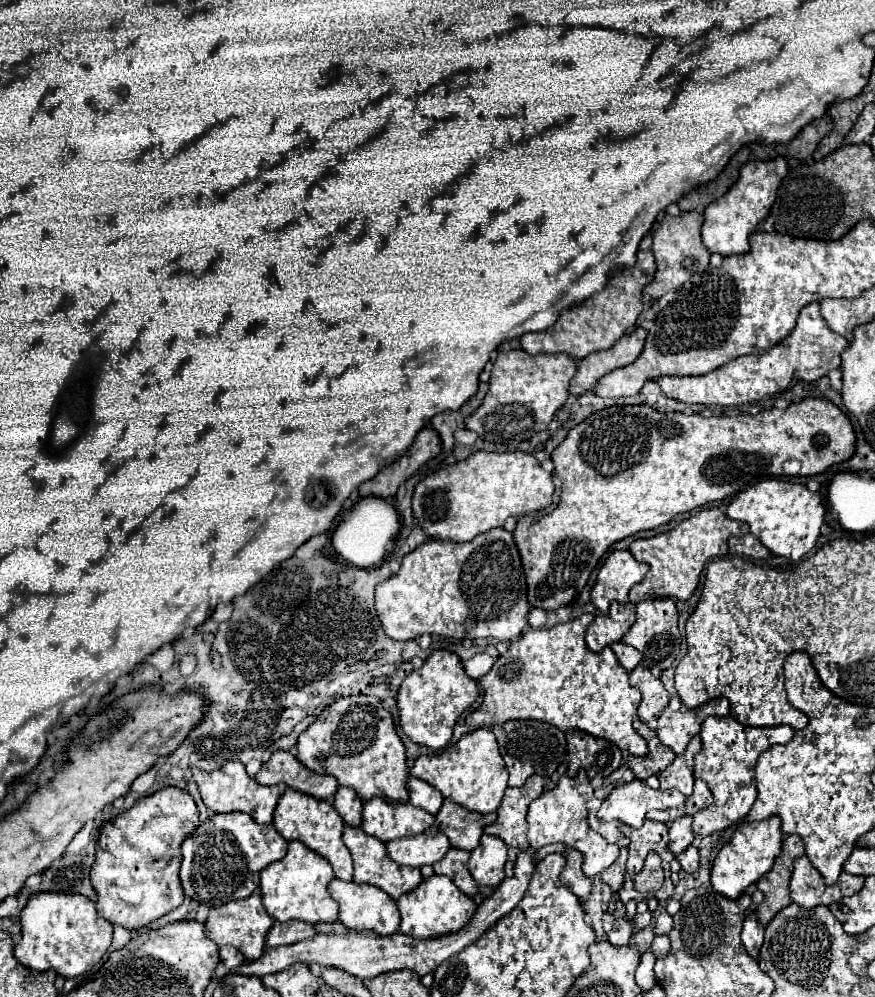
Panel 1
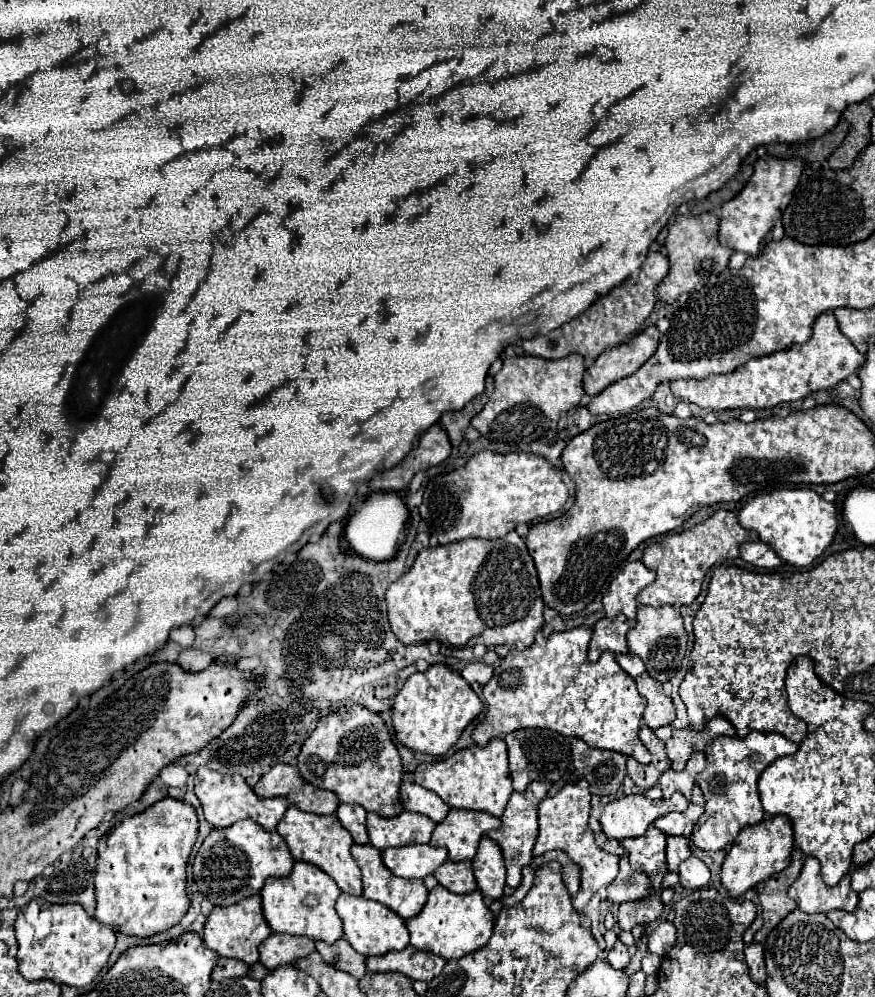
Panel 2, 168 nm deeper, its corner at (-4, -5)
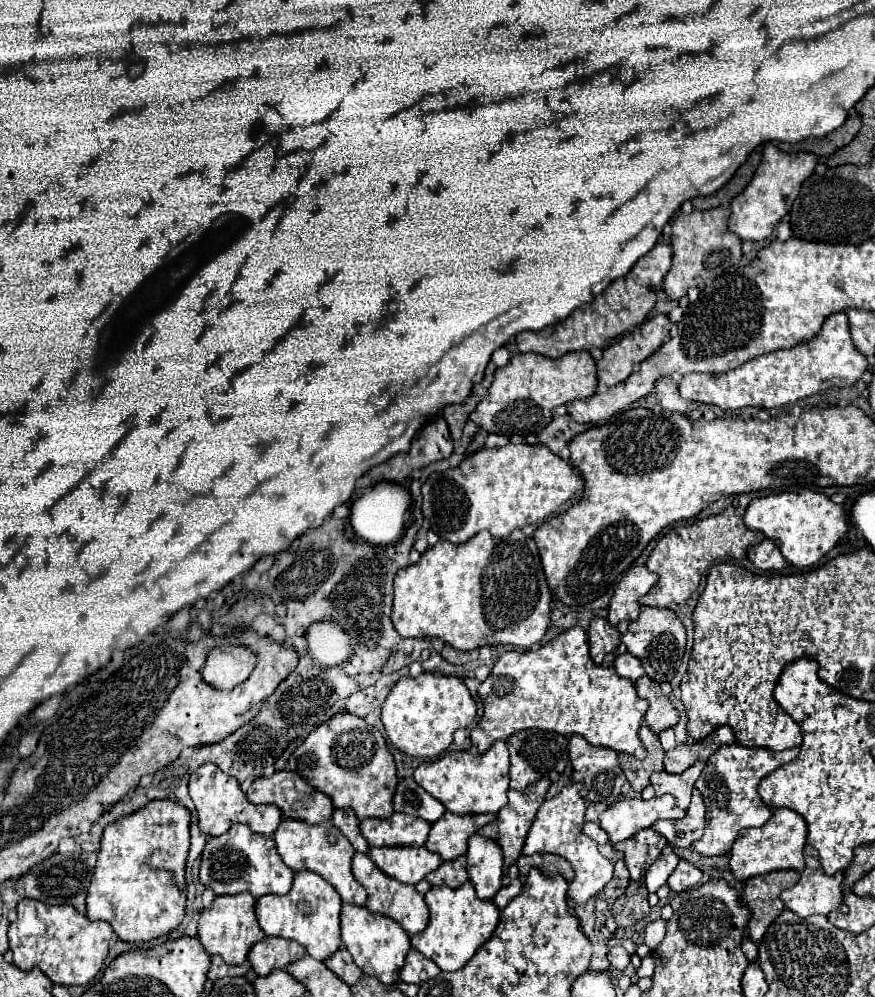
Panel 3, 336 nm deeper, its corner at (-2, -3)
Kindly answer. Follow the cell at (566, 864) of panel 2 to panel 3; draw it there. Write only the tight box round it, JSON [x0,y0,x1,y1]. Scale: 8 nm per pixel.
[517,853,575,883]

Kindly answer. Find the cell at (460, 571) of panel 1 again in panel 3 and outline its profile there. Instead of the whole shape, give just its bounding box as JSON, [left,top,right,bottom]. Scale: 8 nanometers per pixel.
[393,529,551,651]

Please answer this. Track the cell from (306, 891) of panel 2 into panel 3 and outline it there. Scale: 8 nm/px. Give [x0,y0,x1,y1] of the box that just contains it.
[257,871,343,961]

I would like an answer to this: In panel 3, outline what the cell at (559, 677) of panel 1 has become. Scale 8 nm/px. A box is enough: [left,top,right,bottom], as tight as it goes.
[471,627,649,759]

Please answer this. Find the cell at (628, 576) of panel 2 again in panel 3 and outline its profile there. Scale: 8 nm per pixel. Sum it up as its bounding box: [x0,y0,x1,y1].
[609,565,657,627]

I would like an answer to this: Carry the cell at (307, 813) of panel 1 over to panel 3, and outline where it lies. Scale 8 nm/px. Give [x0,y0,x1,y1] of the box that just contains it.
[273,819,367,905]

